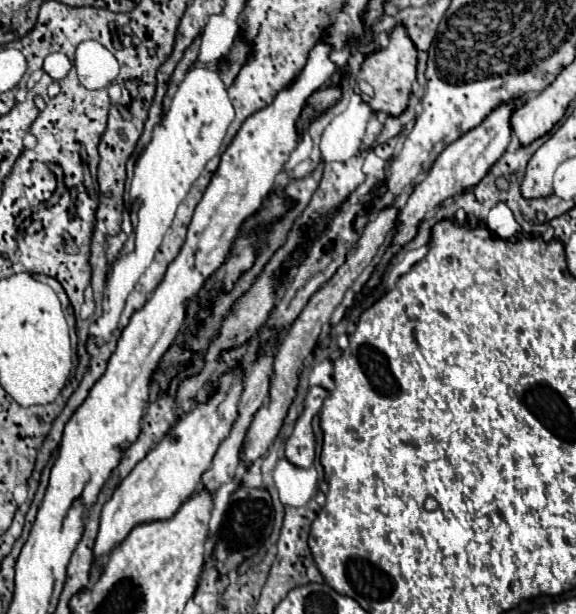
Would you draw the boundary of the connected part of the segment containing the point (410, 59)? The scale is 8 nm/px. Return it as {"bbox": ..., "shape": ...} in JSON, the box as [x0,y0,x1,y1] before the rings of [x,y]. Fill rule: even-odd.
{"bbox":[359,26,417,116],"shape":[[[397,26],[393,34],[389,36],[389,46],[385,50],[375,50],[365,58],[361,64],[359,78],[363,78],[369,86],[373,86],[375,96],[371,100],[365,100],[375,112],[385,112],[389,116],[399,116],[409,102],[411,86],[415,82],[415,64],[417,64],[417,48],[405,34],[403,26]]]}

